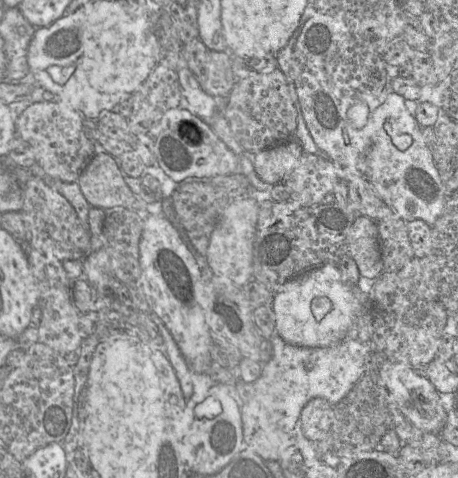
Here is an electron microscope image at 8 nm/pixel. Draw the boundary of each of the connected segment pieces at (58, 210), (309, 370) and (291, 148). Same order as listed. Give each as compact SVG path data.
M31 177L24 187L24 200L21 208L22 220L26 225L26 241L36 250L51 253L57 259L83 260L91 252L91 237L69 203L46 182L46 177Z
M279 334L271 339L272 356L263 364L260 377L251 384L241 384L242 423L245 446L254 451L264 461L280 461L283 452L294 445L297 425L301 425L300 416L304 406L313 398L321 397L332 405L340 402L361 378L366 368L377 364L378 352L370 342L345 338L341 342L325 347L304 347L286 342Z
M292 139L257 152L253 156L253 164L258 176L264 182L284 183L298 164L302 154L301 145Z

